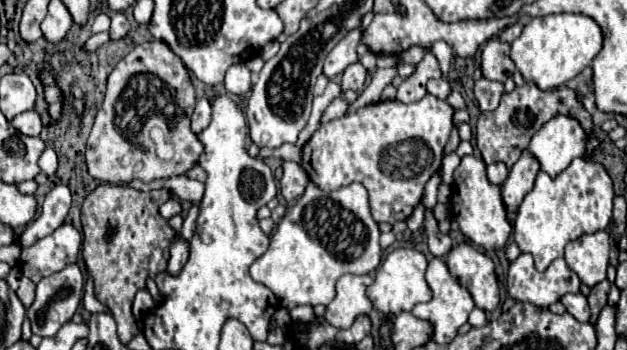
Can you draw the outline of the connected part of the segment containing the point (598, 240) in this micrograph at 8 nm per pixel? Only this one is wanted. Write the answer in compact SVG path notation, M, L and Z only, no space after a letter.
M596 231L568 243L564 259L570 265L570 269L576 271L582 283L594 287L596 283L606 279L608 251L610 235L606 231Z

